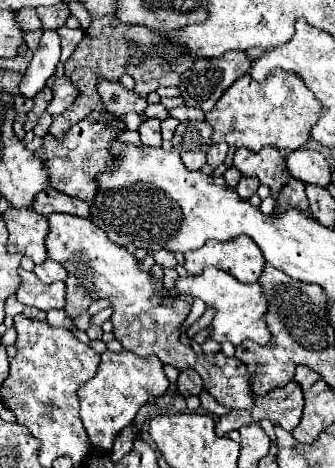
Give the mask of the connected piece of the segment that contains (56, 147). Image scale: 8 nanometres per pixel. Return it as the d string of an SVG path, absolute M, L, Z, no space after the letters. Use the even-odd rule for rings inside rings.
M92 112L78 124L74 124L62 140L56 140L54 136L46 134L44 144L40 150L36 150L36 156L46 164L50 174L50 184L54 190L60 190L62 194L68 194L72 198L92 202L94 194L98 192L98 180L96 176L104 170L114 170L114 154L110 154L110 142L118 140L118 134L124 132L126 126L120 118L112 116L110 112ZM88 122L88 126L84 124Z

